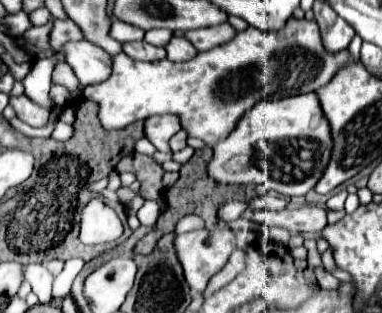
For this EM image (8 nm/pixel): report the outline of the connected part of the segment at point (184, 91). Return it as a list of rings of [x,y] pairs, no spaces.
[[[291,17],[279,31],[247,27],[229,43],[199,53],[185,63],[173,63],[169,59],[143,63],[119,53],[111,57],[109,79],[87,85],[83,97],[99,105],[99,119],[105,129],[123,129],[151,115],[173,113],[181,117],[181,125],[189,137],[197,137],[213,147],[237,125],[237,117],[249,111],[257,101],[311,93],[323,87],[333,77],[333,71],[347,61],[347,51],[341,55],[325,55],[317,23]]]

